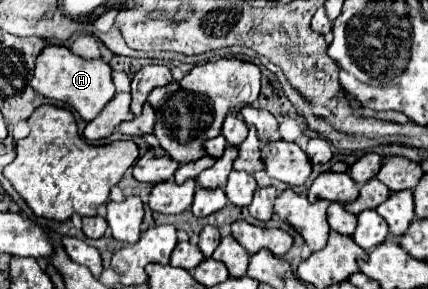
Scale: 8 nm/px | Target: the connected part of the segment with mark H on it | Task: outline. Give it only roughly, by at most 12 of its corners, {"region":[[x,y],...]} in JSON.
{"region":[[46,46],[30,86],[84,122],[116,94],[112,68]]}

